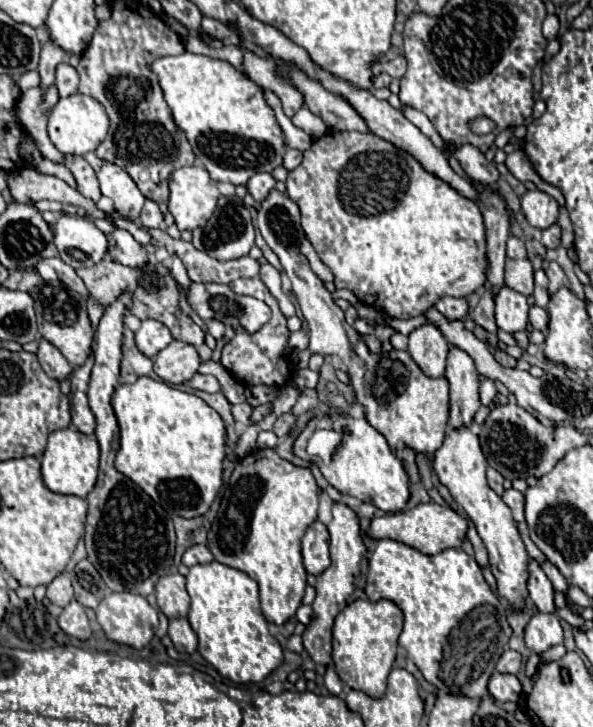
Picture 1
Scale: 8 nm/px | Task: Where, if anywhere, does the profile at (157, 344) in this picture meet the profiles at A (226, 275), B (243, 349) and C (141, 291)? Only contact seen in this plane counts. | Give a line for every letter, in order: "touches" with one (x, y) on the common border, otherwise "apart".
A: apart
B: apart
C: touches (161, 323)

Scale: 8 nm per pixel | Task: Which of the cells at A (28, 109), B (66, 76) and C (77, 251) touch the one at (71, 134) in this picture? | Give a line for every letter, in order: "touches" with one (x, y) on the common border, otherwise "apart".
A: touches (47, 131)
B: touches (69, 95)
C: apart

